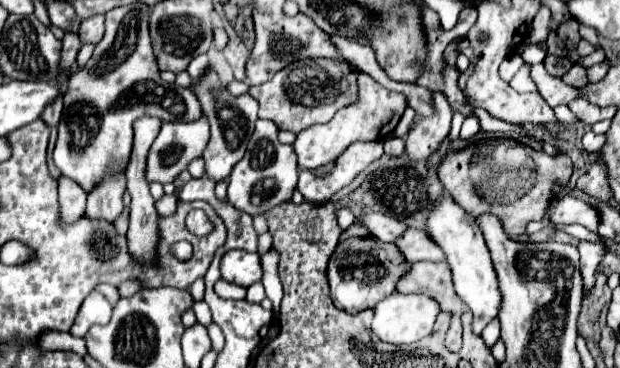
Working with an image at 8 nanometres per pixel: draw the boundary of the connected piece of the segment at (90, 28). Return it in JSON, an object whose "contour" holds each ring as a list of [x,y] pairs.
{"contour":[[[90,16],[82,20],[78,34],[82,44],[98,44],[104,34],[104,16]]]}

